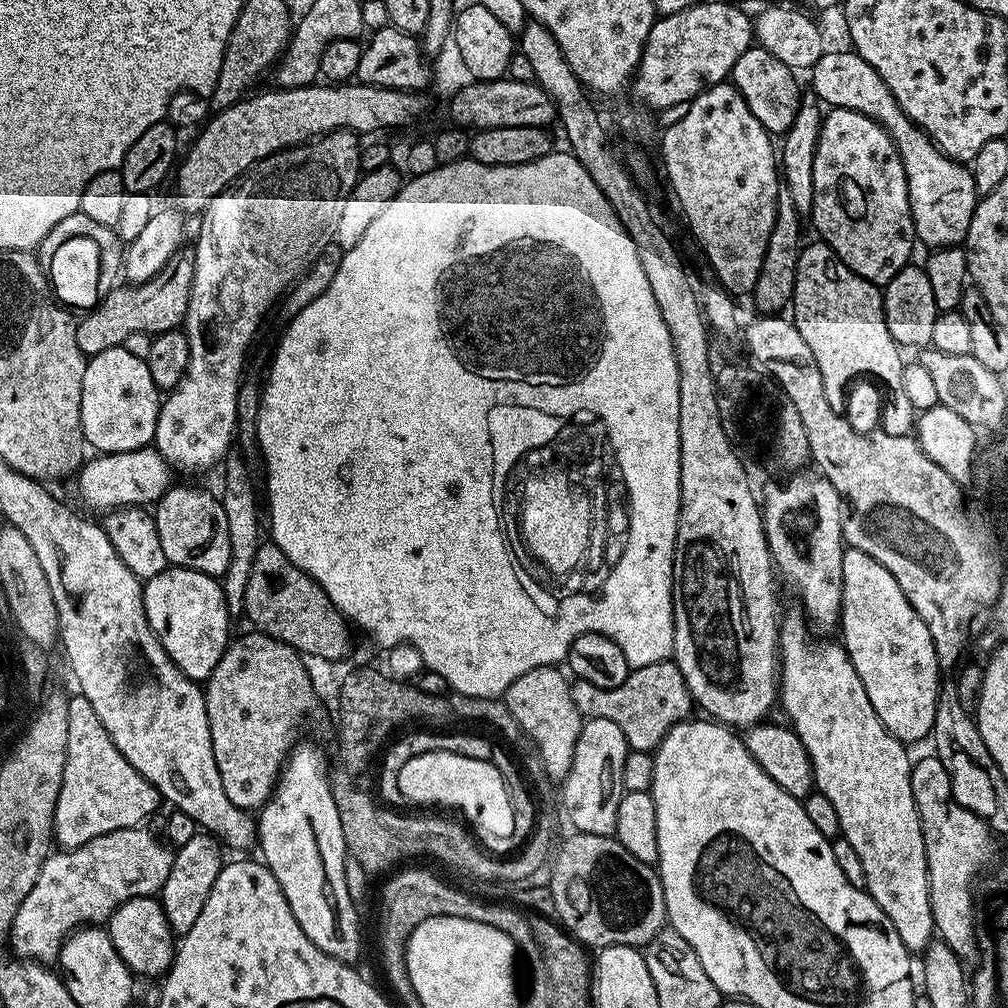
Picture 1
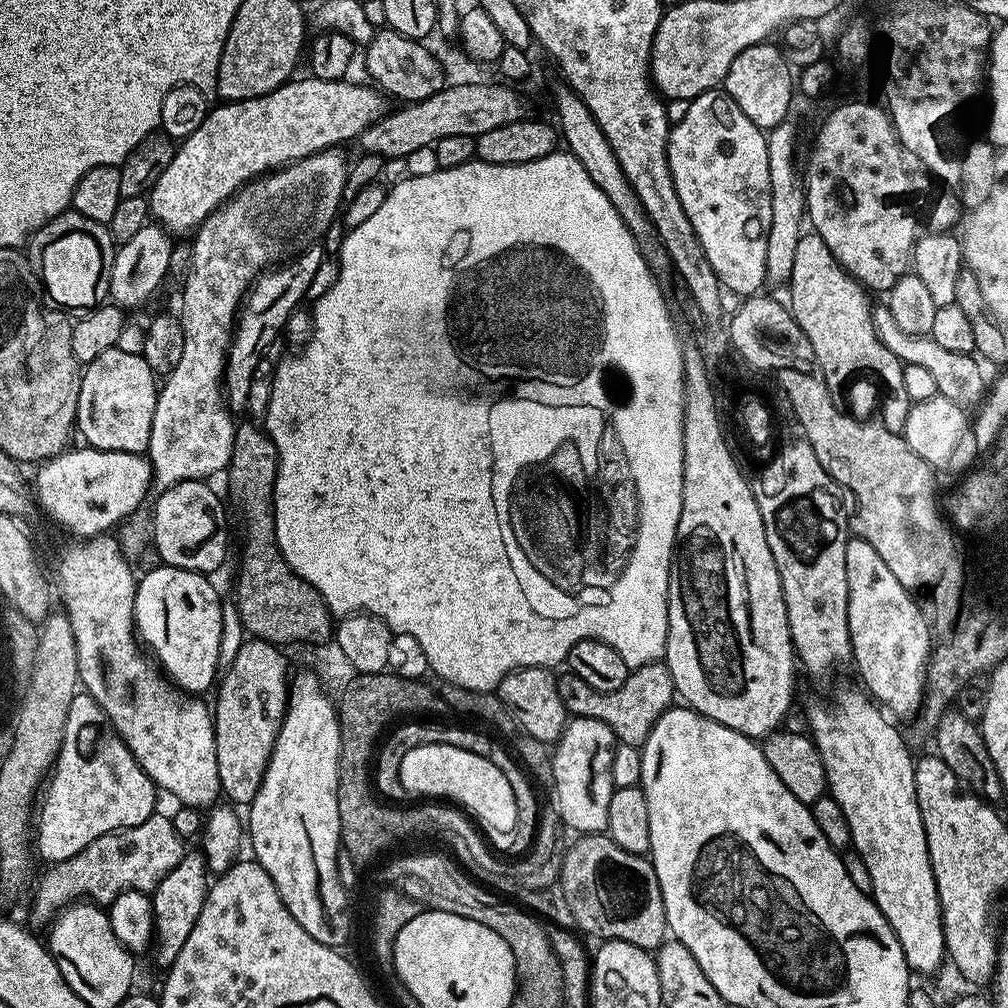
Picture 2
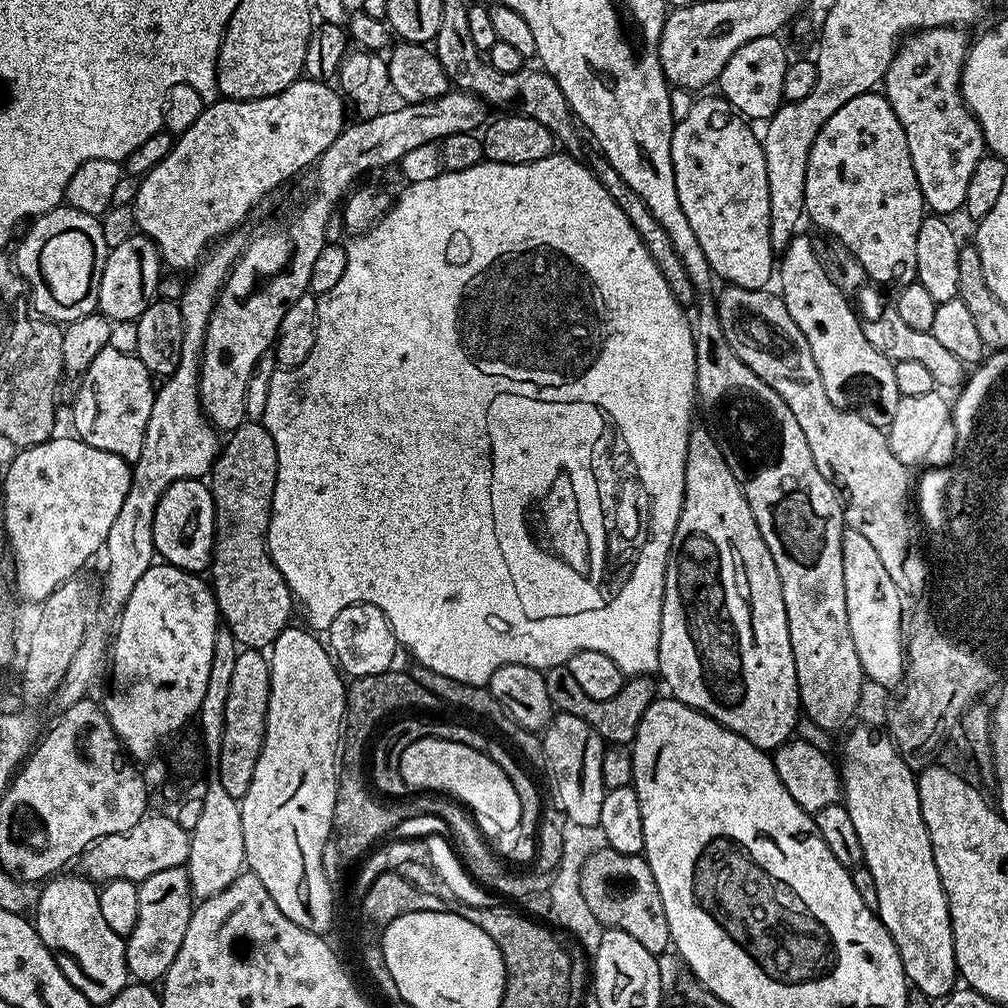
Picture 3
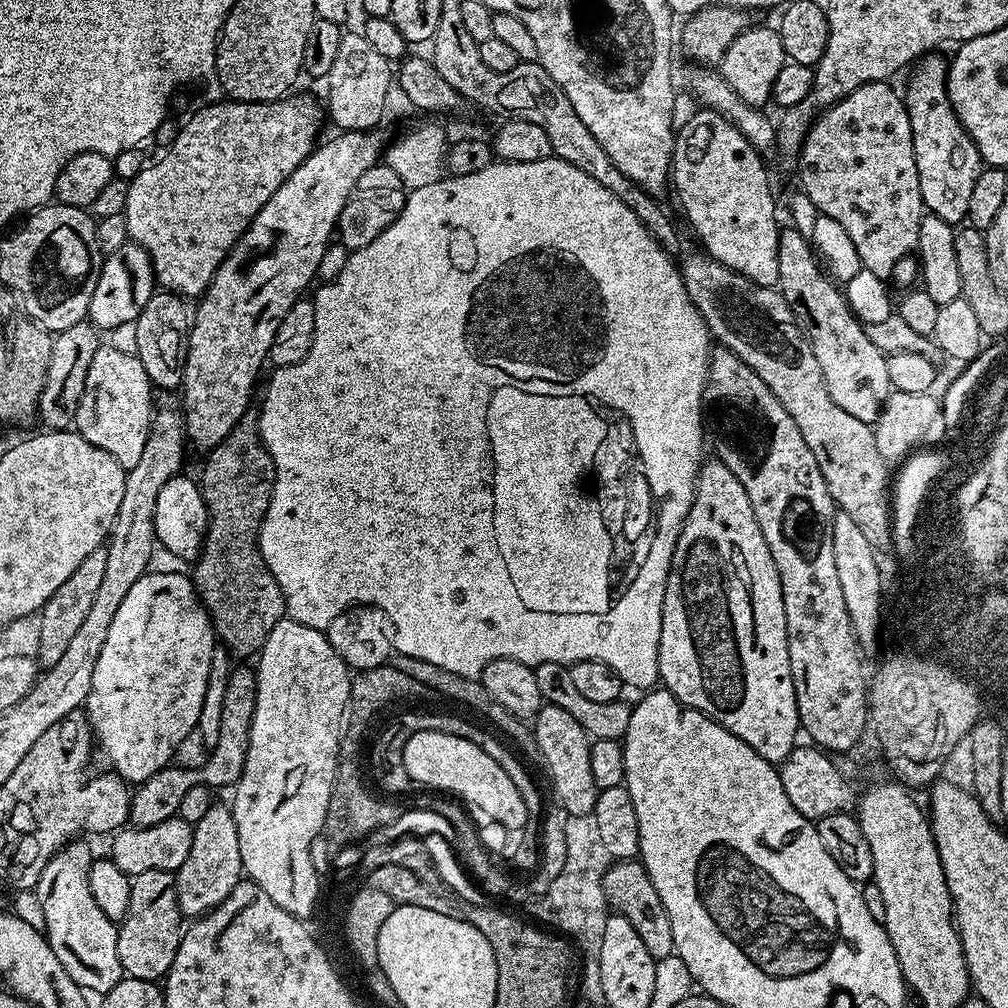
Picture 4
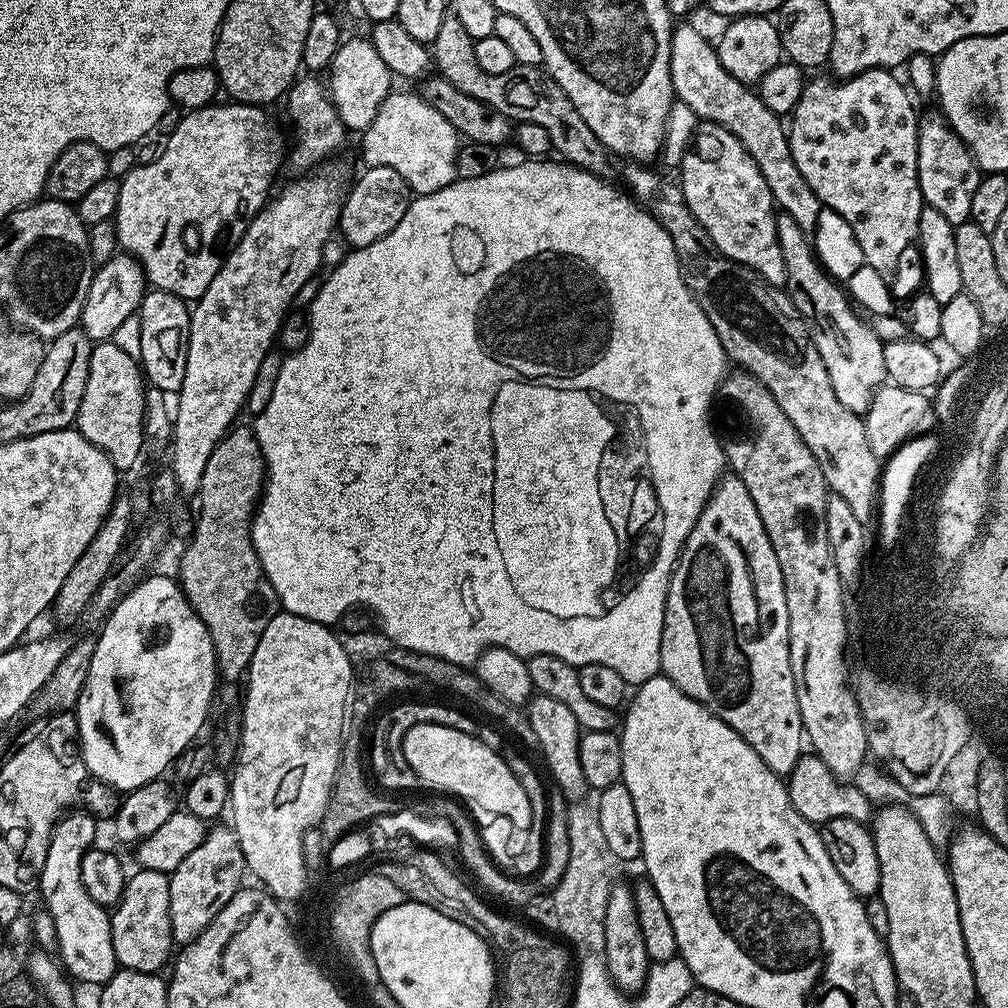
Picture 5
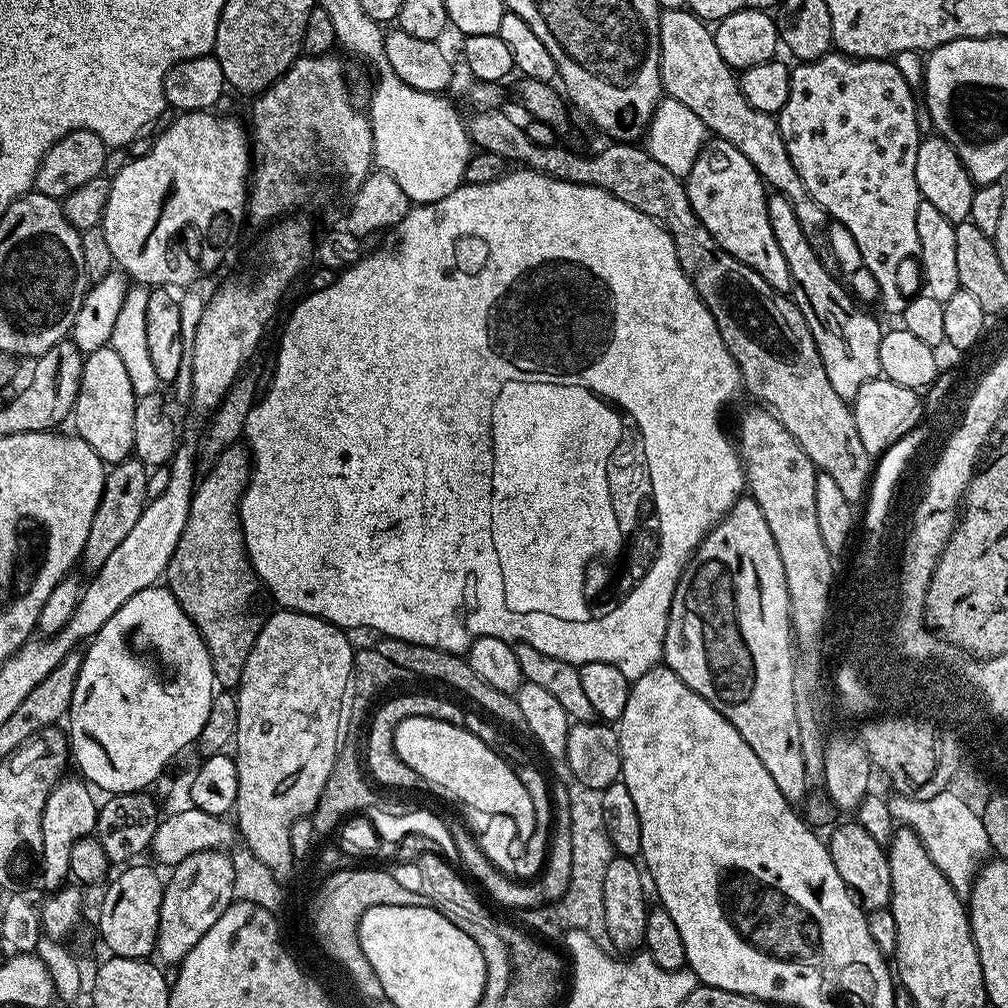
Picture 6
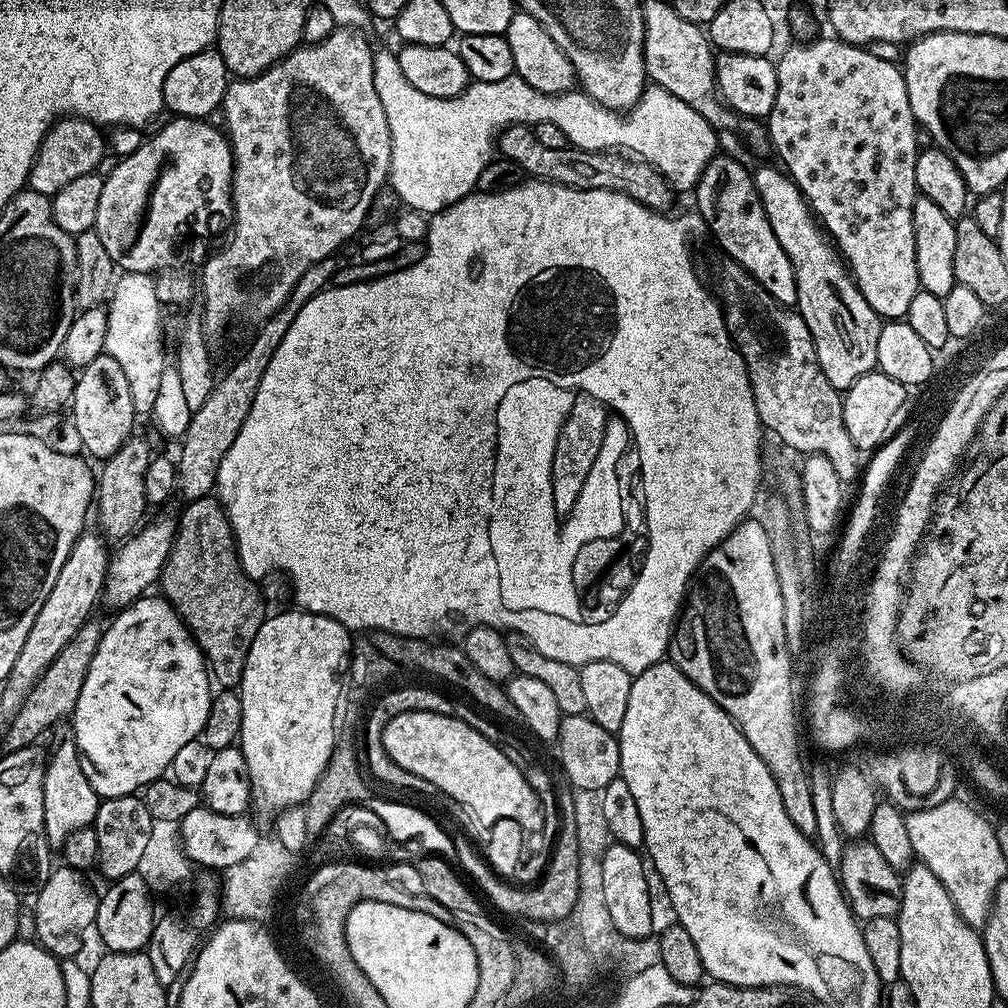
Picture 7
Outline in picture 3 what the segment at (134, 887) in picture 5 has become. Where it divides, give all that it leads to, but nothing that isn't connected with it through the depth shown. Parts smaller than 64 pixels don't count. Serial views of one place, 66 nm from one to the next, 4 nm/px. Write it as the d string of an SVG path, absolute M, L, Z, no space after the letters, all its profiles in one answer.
M187 867L158 870L158 874L150 874L150 878L139 881L140 922L136 925L136 931L128 935L124 945L128 971L133 981L149 986L163 981L174 958L178 958L178 949L182 947L182 938L186 938L193 907L194 897Z

